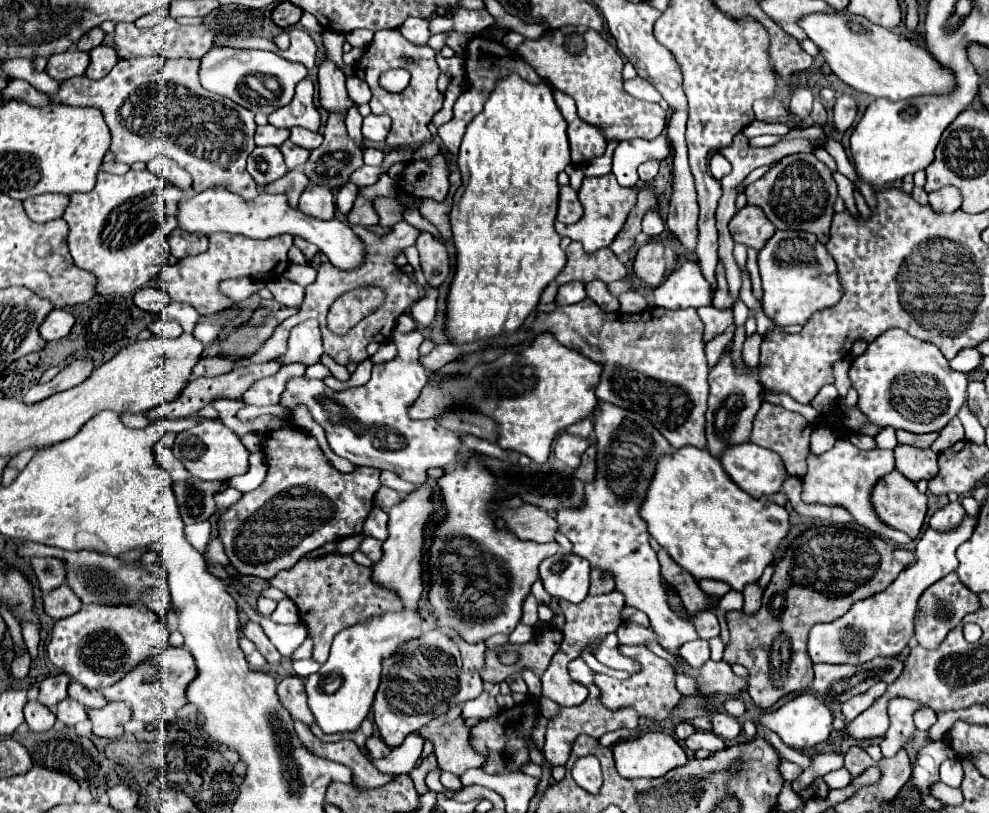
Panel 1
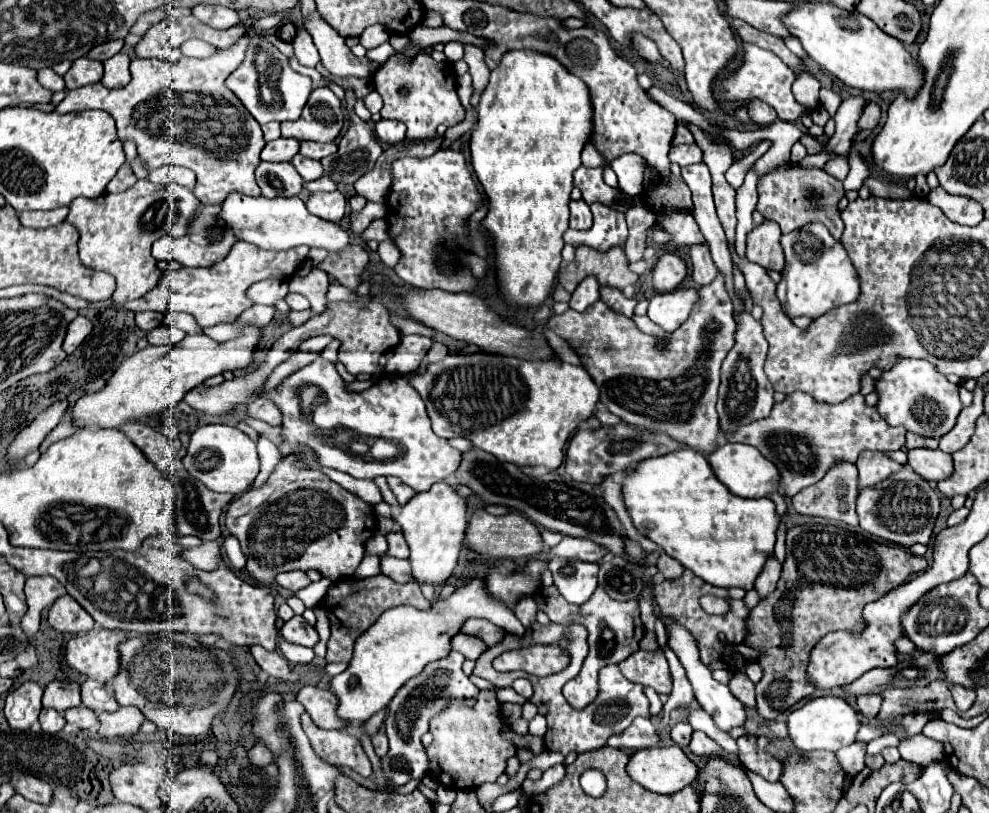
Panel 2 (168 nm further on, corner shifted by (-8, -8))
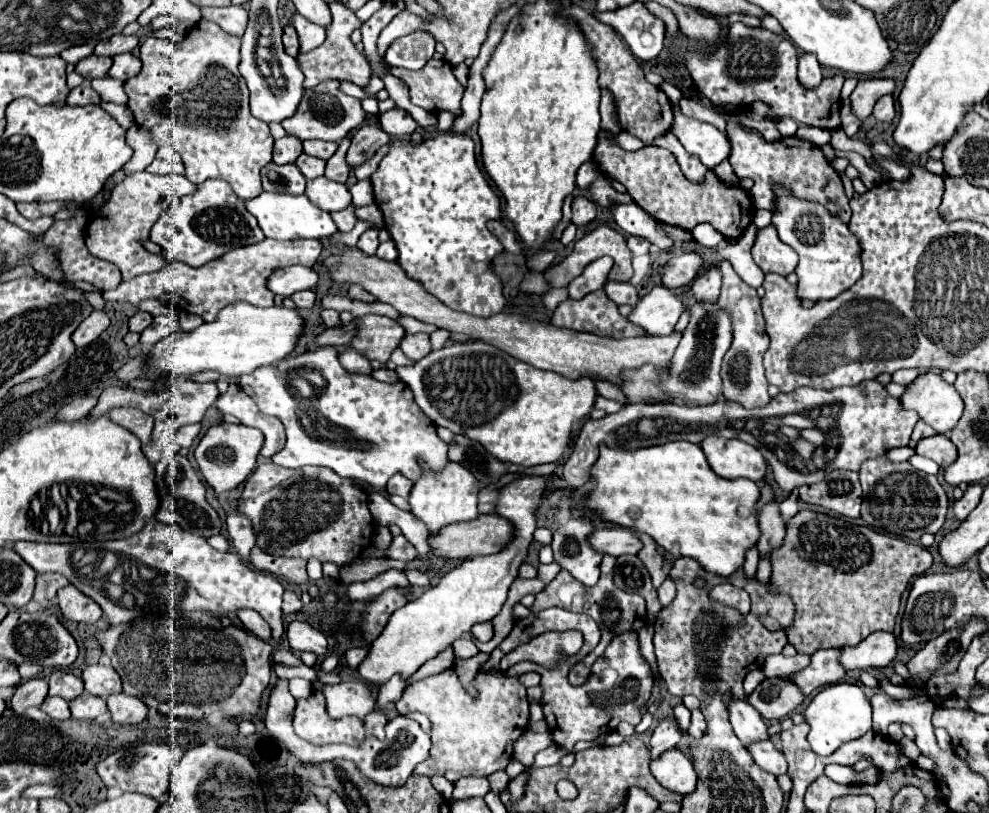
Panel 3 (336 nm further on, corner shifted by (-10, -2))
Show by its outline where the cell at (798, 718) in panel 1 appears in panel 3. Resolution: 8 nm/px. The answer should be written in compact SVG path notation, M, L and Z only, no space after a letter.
M837 683L819 691L805 709L805 721L811 727L807 735L811 749L819 755L831 755L839 745L865 735L871 731L871 711L871 703L859 685Z

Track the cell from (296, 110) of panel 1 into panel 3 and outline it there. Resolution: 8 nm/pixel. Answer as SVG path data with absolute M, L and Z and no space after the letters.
M327 79L321 81L317 87L307 89L303 93L303 99L295 111L293 117L285 119L281 125L289 135L299 137L301 141L305 139L323 139L323 141L339 141L343 137L347 137L353 129L359 129L367 117L367 113L361 107L361 101L355 97L345 95L339 89L339 81L337 79Z

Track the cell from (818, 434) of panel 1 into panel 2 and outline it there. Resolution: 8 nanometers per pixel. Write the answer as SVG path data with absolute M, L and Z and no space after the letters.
M835 463L831 471L827 471L825 477L799 491L793 495L793 507L801 515L811 515L811 517L825 517L825 519L835 519L843 521L847 525L857 525L857 513L855 513L855 499L857 499L857 467L853 463Z

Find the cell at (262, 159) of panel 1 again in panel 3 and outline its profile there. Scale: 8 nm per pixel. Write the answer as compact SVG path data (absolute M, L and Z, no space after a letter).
M269 163L261 171L263 177L263 189L269 193L289 193L289 195L301 195L305 193L305 177L301 177L299 169L291 165L277 165Z

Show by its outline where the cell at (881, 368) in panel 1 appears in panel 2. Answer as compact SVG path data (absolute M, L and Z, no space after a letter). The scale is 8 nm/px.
M897 359L895 365L881 373L875 381L875 393L879 395L877 411L891 427L907 427L911 433L923 437L943 437L955 427L957 415L963 409L959 399L959 385L951 383L935 365L923 359Z

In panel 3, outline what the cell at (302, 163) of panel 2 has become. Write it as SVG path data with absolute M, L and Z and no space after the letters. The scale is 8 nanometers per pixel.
M305 153L299 155L299 159L295 161L295 165L299 167L299 171L307 177L307 179L315 179L315 177L321 177L323 171L325 171L325 161L317 159L317 157L309 157Z

